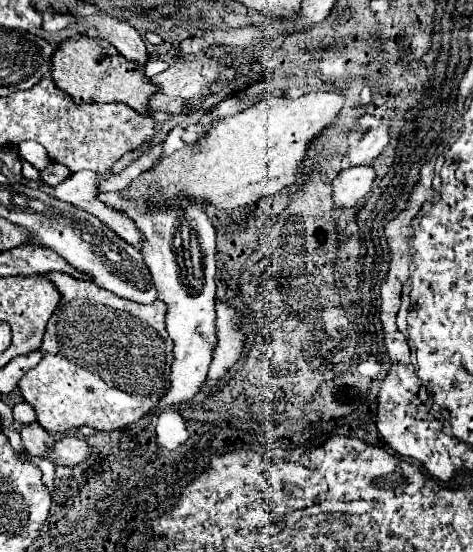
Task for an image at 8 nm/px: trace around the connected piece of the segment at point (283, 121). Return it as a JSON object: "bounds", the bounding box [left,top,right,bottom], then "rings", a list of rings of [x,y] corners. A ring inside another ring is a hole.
{"bounds":[123,92,345,210],"rings":[[[327,92],[305,94],[305,96],[297,98],[297,100],[285,100],[285,98],[261,100],[261,102],[253,104],[251,108],[247,108],[245,112],[215,124],[209,130],[209,134],[199,144],[185,146],[183,150],[177,150],[171,156],[161,158],[155,164],[155,168],[151,168],[143,176],[135,178],[123,190],[123,196],[125,198],[137,198],[139,202],[143,202],[147,198],[149,200],[157,200],[157,202],[163,202],[163,200],[169,202],[169,200],[175,200],[177,196],[185,196],[189,200],[201,200],[201,202],[215,204],[221,210],[253,204],[261,196],[275,194],[275,192],[291,186],[297,180],[297,176],[301,174],[301,166],[299,164],[301,164],[301,160],[305,156],[307,144],[325,126],[333,124],[335,116],[343,108],[343,104],[345,104],[345,96],[341,96],[341,94],[327,94]]]}

